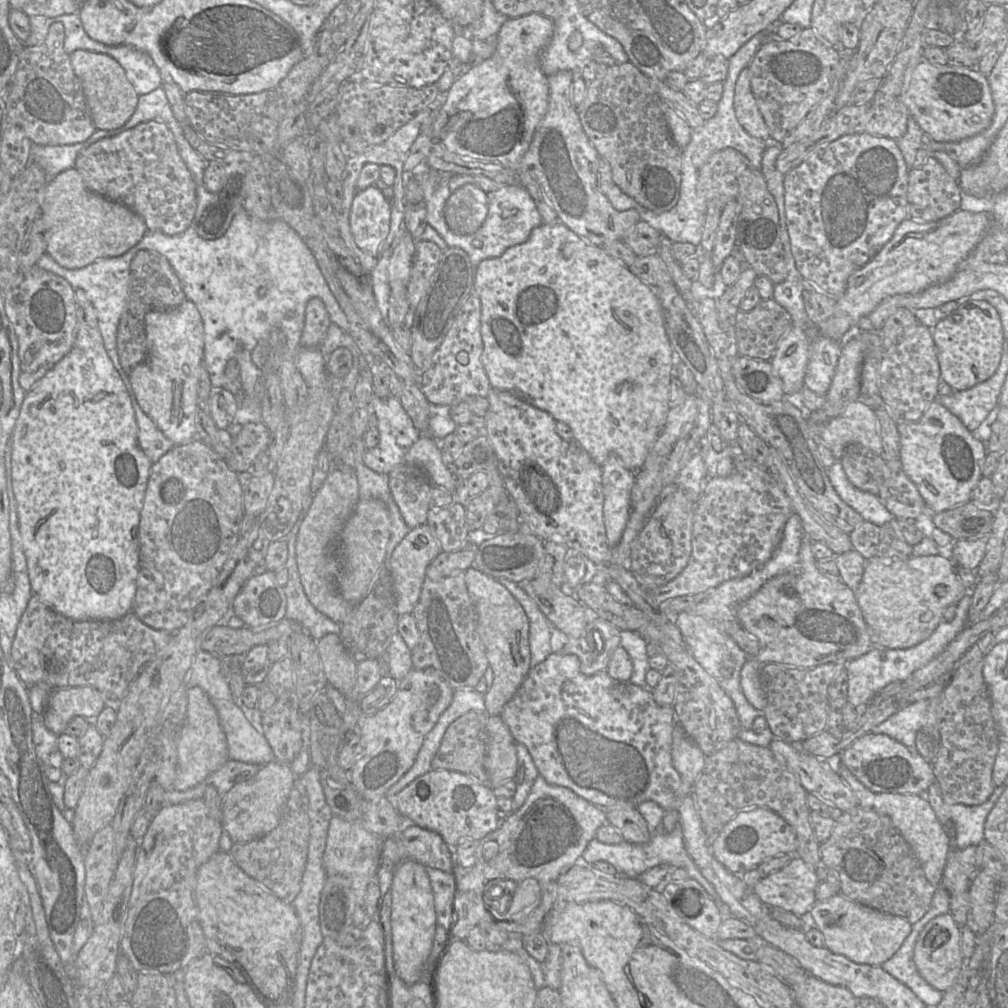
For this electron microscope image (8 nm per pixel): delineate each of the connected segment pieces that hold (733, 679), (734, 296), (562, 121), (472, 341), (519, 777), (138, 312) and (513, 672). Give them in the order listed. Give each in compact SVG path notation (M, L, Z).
M792 513L785 524L780 544L767 562L745 575L726 580L706 590L701 601L674 617L674 622L681 631L691 654L717 680L733 701L743 729L751 729L754 719L762 715L762 712L748 702L740 685L740 671L749 656L732 637L723 632L723 625L736 620L738 605L755 594L768 580L789 569L798 569L803 537L802 521L799 515Z
M744 266L738 279L716 298L716 306L721 318L734 318L746 291L754 285L757 276L753 269Z
M564 70L548 76L549 97L548 108L537 126L532 141L522 158L522 170L527 170L543 187L558 217L558 222L564 223L575 234L588 243L601 247L605 243L622 239L624 234L641 220L638 212L631 208L617 211L605 194L597 186L597 168L599 154L585 134L576 106L571 99L571 85L575 73Z
M472 293L462 306L444 341L432 355L428 370L422 374L421 389L428 402L435 405L454 406L463 402L469 396L478 395L487 397L492 386L482 362L483 350L484 343L481 335L481 301L475 293Z
M515 743L517 755L517 771L513 778L516 790L512 799L512 810L516 811L525 802L531 787L539 772L527 747L522 743Z
M138 251L131 261L129 297L117 329L117 351L127 375L146 357L145 315L153 310L175 309L185 300L181 282L167 258L155 251Z
M472 565L464 571L464 575L468 594L477 610L478 633L485 647L488 665L494 674L492 685L484 693L486 713L500 715L531 668L528 618L520 603L497 579Z

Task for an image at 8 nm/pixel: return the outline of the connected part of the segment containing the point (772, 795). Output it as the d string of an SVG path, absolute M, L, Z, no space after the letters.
M738 737L722 749L706 756L704 771L715 782L717 792L737 810L768 808L783 817L795 830L798 855L804 862L816 868L820 862L820 843L815 837L810 822L807 791L794 773L780 763L768 746L745 742Z

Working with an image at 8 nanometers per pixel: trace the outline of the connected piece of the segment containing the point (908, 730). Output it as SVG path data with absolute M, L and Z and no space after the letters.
M924 699L900 707L885 721L873 727L871 732L886 734L911 751L917 751L916 734L924 726L929 701Z

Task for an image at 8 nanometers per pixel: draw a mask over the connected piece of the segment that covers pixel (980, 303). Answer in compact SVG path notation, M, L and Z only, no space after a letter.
M969 300L960 304L932 328L937 349L941 381L954 390L970 389L994 375L999 367L1004 332L997 310L987 300Z

